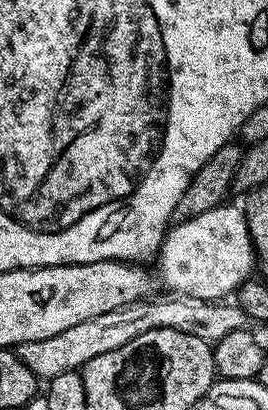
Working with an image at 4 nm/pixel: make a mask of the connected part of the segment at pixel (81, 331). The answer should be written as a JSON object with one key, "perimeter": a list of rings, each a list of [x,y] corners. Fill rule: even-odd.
{"perimeter":[[[154,296],[140,298],[137,302],[121,306],[112,312],[104,312],[104,316],[92,316],[92,320],[80,320],[80,324],[60,332],[60,336],[48,336],[48,340],[25,342],[23,346],[17,347],[18,359],[39,380],[49,380],[52,376],[60,376],[60,372],[81,371],[88,360],[96,356],[104,356],[104,352],[112,352],[112,348],[121,348],[123,344],[128,344],[128,340],[136,340],[136,336],[144,336],[144,332],[152,332],[160,328],[176,328],[178,332],[200,336],[200,340],[213,344],[224,340],[228,332],[243,329],[248,322],[245,312],[237,304],[231,304],[226,300],[209,302],[203,298],[166,297],[170,298],[162,298],[159,302]]]}

